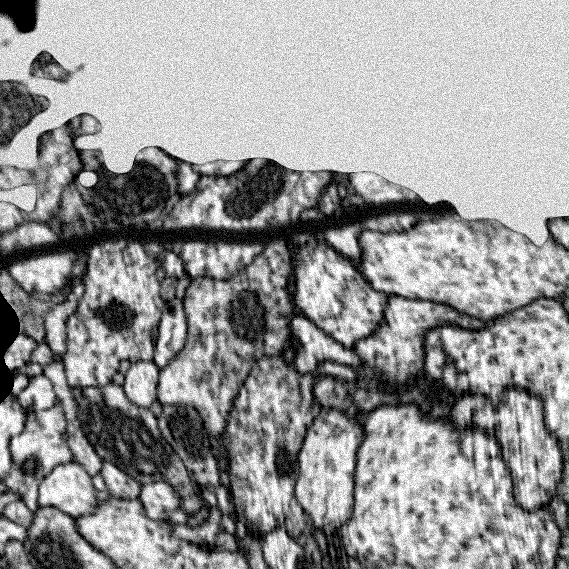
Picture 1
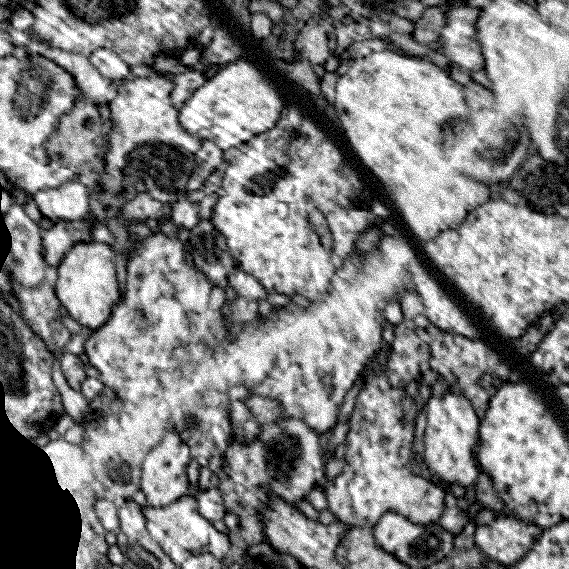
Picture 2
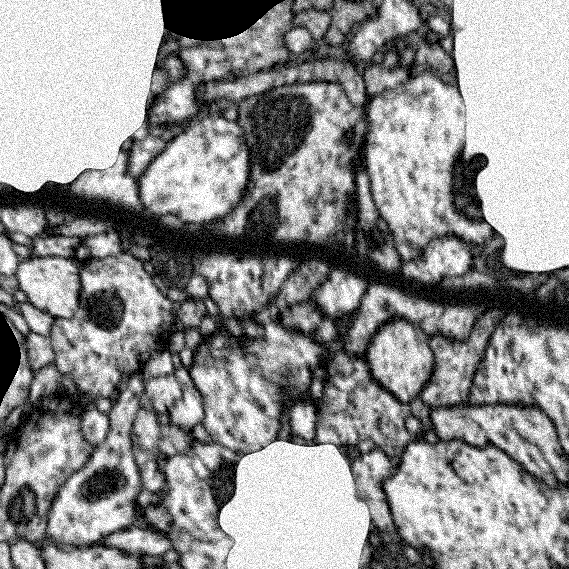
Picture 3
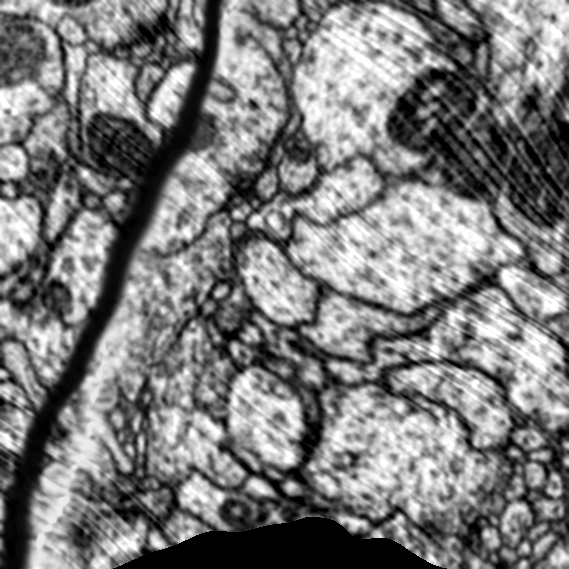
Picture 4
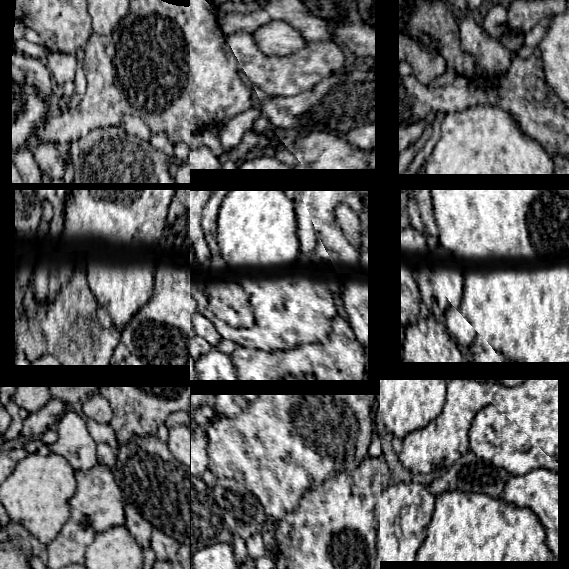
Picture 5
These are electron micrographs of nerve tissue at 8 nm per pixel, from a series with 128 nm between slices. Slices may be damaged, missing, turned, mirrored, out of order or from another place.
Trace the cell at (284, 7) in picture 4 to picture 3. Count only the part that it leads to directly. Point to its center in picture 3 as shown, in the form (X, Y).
(396, 17)

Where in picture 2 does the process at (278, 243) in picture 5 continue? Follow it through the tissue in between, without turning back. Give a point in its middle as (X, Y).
(239, 104)

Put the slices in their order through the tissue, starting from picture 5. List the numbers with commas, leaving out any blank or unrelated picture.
5, 1, 4, 2, 3

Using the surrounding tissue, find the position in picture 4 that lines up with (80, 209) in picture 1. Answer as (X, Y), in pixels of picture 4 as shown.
(69, 141)

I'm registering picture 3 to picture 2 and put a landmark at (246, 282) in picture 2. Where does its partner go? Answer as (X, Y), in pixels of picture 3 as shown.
(200, 288)

